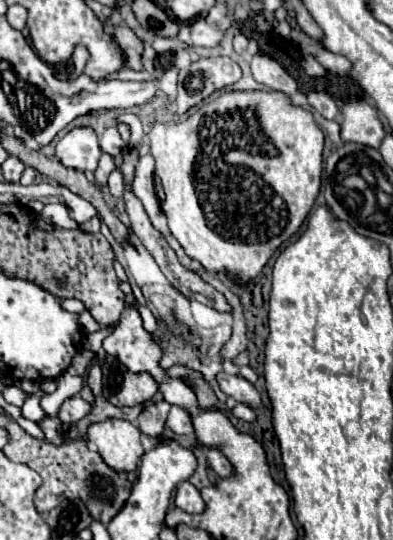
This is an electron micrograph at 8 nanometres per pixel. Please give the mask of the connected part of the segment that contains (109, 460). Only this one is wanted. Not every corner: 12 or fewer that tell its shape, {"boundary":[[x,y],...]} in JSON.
{"boundary":[[125,419],[89,425],[105,463],[137,469],[143,447],[139,429]]}

